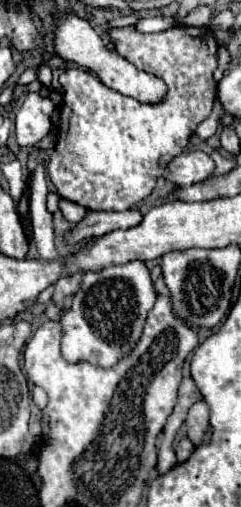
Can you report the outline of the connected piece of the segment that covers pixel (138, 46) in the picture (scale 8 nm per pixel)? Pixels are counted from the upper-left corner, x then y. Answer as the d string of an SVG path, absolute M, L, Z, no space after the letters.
M121 27L113 29L107 39L113 41L117 53L131 61L135 67L141 67L143 71L165 79L169 95L165 97L165 103L157 103L157 107L153 107L109 91L109 87L105 87L99 79L91 77L83 69L65 69L59 77L59 83L63 87L63 103L59 107L59 135L47 165L47 175L61 199L83 205L89 211L127 211L129 205L137 205L151 195L157 179L165 173L167 165L183 153L197 125L209 117L213 101L217 99L217 83L213 79L213 71L217 67L219 45L211 31L199 27L171 27L161 33L147 35L135 31L135 27Z

